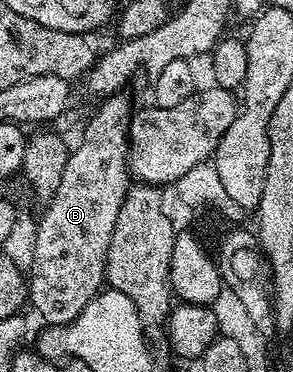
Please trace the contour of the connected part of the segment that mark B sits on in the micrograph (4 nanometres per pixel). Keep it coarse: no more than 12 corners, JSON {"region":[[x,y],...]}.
{"region":[[106,96],[71,149],[30,254],[45,325],[105,283],[130,187],[134,105]]}

